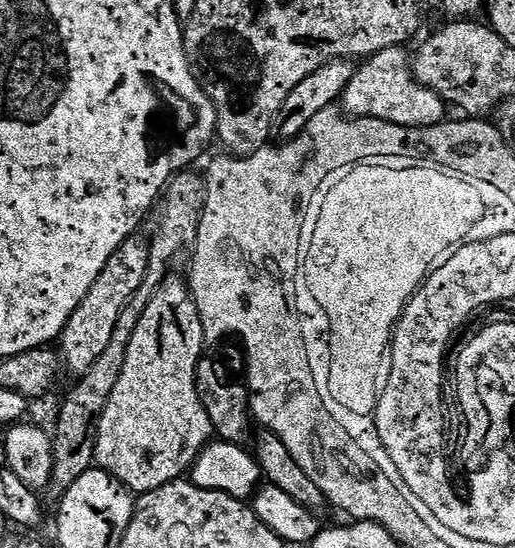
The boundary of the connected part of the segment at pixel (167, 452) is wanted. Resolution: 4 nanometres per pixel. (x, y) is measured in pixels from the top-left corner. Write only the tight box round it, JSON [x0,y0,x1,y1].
[93,274,214,494]

